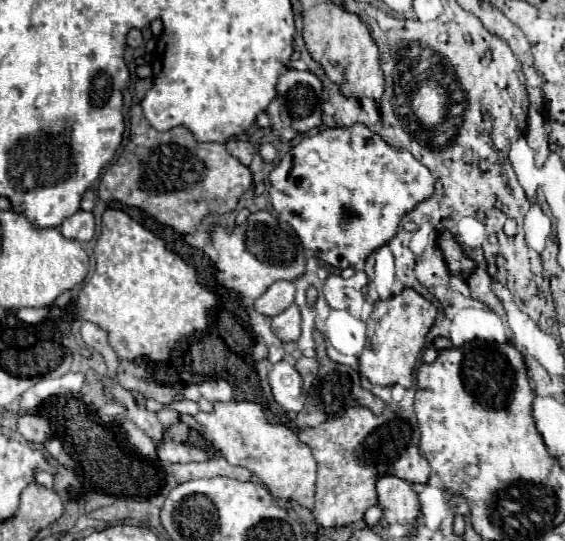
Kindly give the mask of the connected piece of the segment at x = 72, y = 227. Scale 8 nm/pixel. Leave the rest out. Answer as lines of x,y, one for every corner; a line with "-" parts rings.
77,211
71,217
67,217
59,231
67,237
67,239
75,239
75,241
91,241
93,233
95,233
95,219
93,213
89,211

